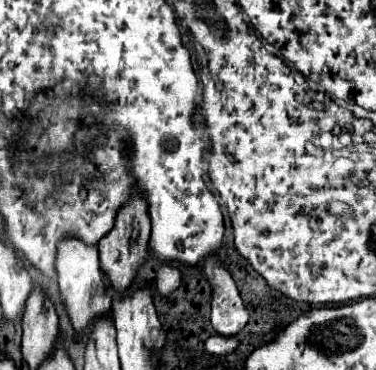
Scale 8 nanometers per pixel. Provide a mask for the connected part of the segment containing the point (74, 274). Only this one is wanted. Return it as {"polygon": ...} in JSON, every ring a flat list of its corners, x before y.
{"polygon":[[76,237,62,239,58,243,54,267,56,267,56,273,58,273,64,307,70,315,70,321,72,321,74,329,78,333,82,333,88,327,88,323,94,317,108,311,110,303,112,303,112,297,104,291,104,285,102,285,102,269,100,269,100,261,98,261,98,247,96,245,86,245,84,241,80,241]]}

